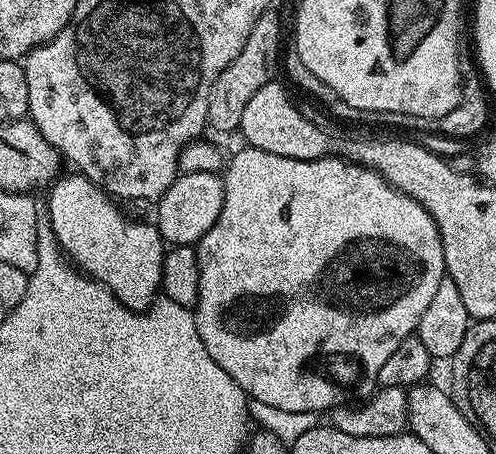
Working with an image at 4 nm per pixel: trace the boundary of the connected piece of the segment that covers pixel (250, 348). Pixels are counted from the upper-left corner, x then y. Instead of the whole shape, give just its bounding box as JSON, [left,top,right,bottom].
[193,148,447,414]

